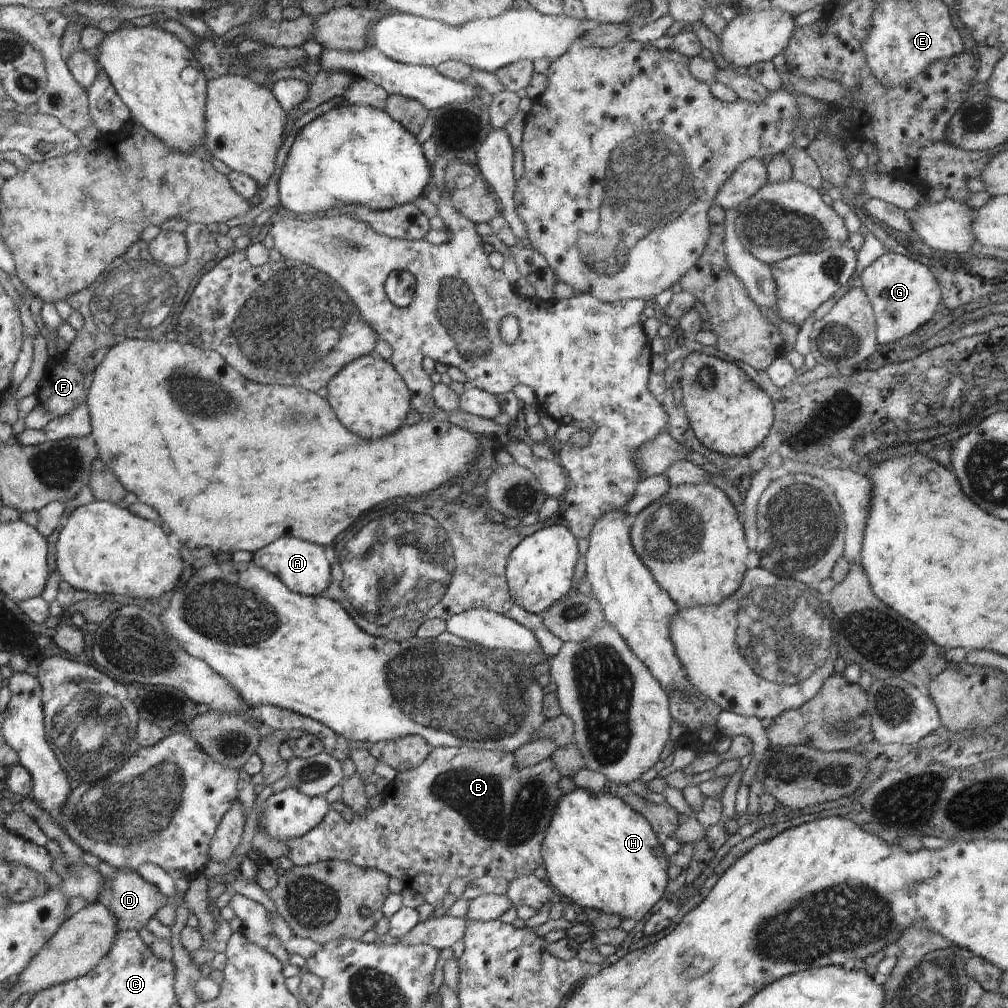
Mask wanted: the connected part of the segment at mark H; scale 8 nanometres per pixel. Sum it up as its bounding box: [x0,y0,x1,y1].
[541,788,669,921]

